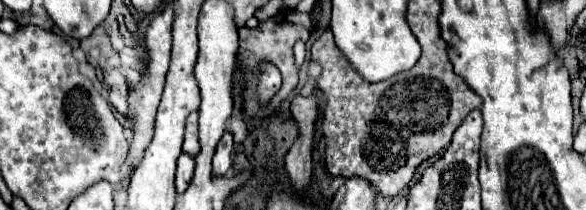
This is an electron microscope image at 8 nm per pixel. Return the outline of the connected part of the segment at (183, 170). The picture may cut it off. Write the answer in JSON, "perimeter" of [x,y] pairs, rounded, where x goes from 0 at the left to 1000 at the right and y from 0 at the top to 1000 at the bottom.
{"perimeter":[[[311,729],[304,757],[304,805],[300,805],[300,919],[317,910],[317,890],[328,862],[328,824],[331,824],[331,757],[324,738]]]}

